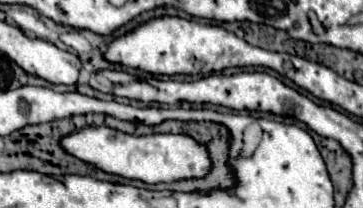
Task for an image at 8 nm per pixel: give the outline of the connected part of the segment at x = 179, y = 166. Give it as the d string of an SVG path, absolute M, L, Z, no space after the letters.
M83 127L71 137L63 137L67 153L95 165L105 173L113 173L125 179L141 179L145 183L173 183L187 177L207 177L209 153L199 141L185 133L153 133L153 135L129 135L111 127Z

